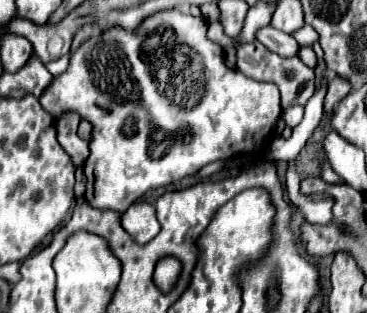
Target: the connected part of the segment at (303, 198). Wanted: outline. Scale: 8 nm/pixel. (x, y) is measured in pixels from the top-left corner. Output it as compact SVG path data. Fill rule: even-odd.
M289 162L289 170L286 172L287 200L301 212L301 216L311 224L329 224L331 222L331 209L333 199L327 193L303 194L297 184L298 174L295 172L295 164Z

